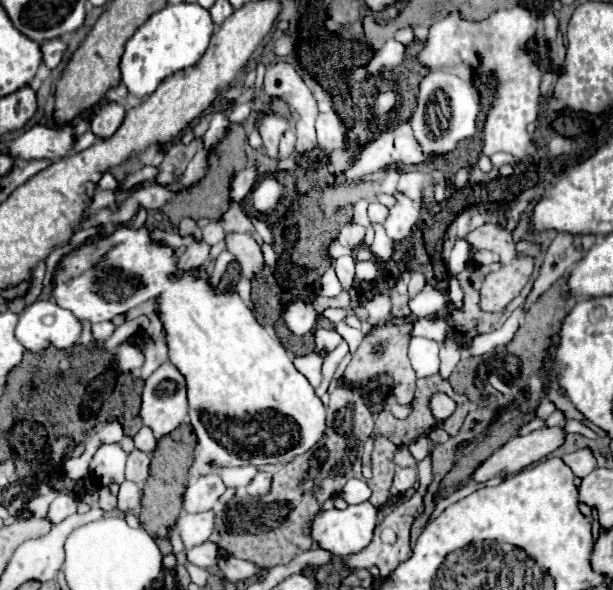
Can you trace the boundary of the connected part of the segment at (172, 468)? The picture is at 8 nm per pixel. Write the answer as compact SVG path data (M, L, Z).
M180 425L178 429L174 429L172 433L168 433L166 437L162 437L158 441L158 447L156 447L152 463L150 463L150 477L144 487L144 495L142 495L140 523L154 537L162 555L172 553L172 547L170 547L170 541L166 535L174 527L178 513L182 509L182 497L184 497L184 489L188 485L188 469L194 459L194 447L196 447L196 433L192 433L190 425Z

